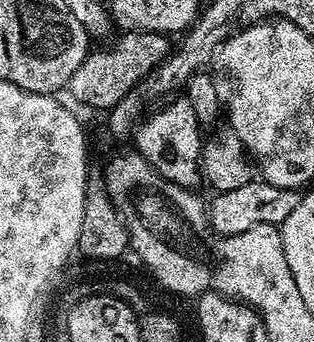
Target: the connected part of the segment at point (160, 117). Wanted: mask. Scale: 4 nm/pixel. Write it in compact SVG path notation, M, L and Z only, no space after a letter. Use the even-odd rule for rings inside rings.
M178 95L155 109L158 110L155 113L153 110L134 130L133 148L163 180L176 183L185 189L197 190L198 184L201 186L204 181L202 176L204 129L192 109L192 103L185 95Z

